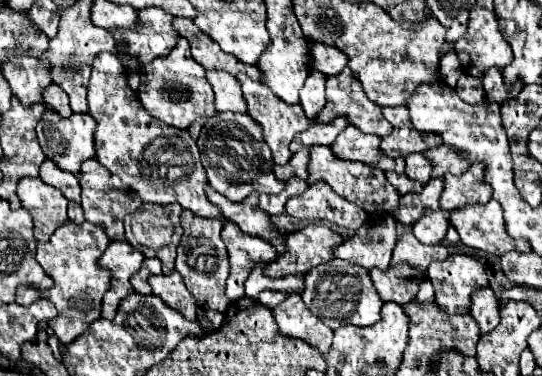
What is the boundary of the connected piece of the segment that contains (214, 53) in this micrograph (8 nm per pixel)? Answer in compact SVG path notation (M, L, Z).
M176 18L172 26L176 28L176 32L180 32L180 36L184 36L190 42L192 58L198 60L198 64L204 66L206 70L224 70L224 72L228 72L232 76L246 74L252 80L260 80L262 78L262 72L258 70L258 66L242 64L234 56L226 54L210 36L204 36L204 32L200 32L200 28L196 28L192 24L192 20Z

